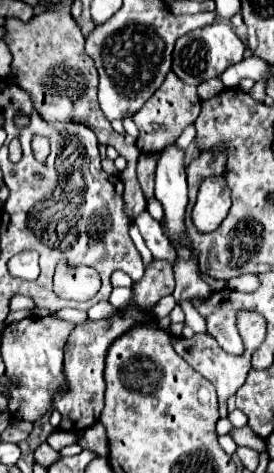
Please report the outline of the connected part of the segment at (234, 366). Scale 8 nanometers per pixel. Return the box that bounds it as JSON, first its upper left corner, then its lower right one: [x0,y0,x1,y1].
[172,333,252,417]

